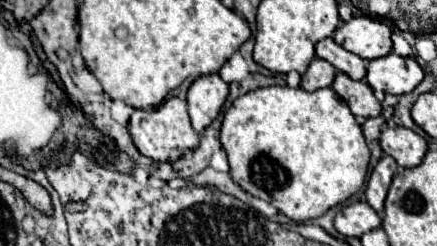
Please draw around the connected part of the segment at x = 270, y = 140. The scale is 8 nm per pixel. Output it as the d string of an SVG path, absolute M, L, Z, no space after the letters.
M273 85L241 95L225 113L221 145L229 157L233 181L253 197L273 203L295 223L321 217L331 207L347 201L363 187L367 177L369 149L361 125L355 121L349 105L331 87L309 93L301 87L291 89L287 85Z

